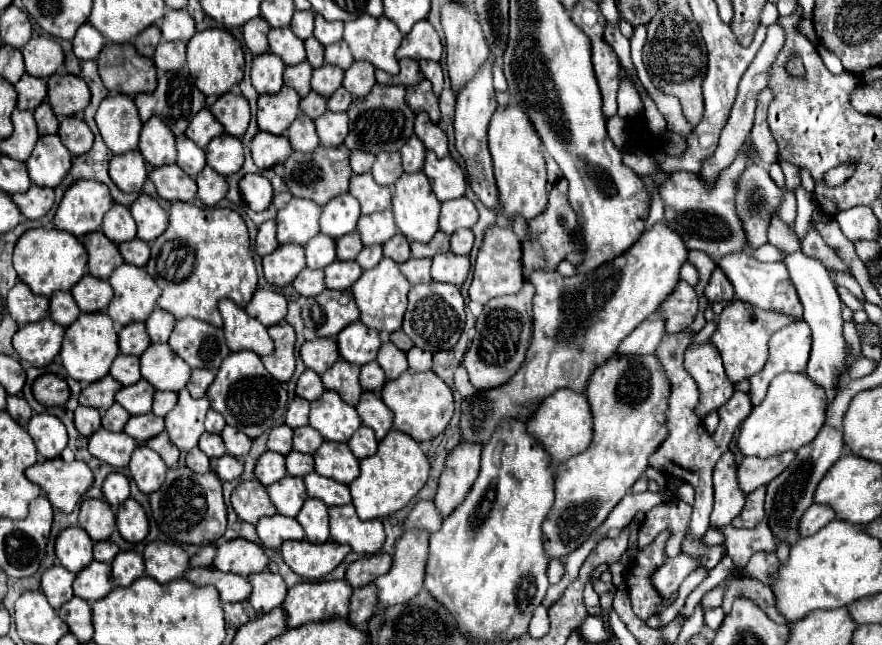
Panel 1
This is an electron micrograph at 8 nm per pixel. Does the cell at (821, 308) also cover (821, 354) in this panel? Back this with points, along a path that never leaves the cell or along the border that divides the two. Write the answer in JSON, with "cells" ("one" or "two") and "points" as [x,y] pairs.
{"cells":"one","points":[[821,331]]}

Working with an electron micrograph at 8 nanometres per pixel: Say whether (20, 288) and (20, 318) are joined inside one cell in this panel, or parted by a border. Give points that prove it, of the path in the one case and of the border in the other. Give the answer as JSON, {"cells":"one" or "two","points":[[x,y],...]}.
{"cells":"one","points":[[12,301]]}

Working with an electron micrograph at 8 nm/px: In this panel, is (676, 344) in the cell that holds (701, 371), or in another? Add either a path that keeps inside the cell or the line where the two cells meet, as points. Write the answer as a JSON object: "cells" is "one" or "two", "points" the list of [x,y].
{"cells":"two","points":[[693,343],[685,351],[684,364],[687,373],[691,374],[691,377],[694,378],[698,385],[700,399],[697,413],[703,419]]}

